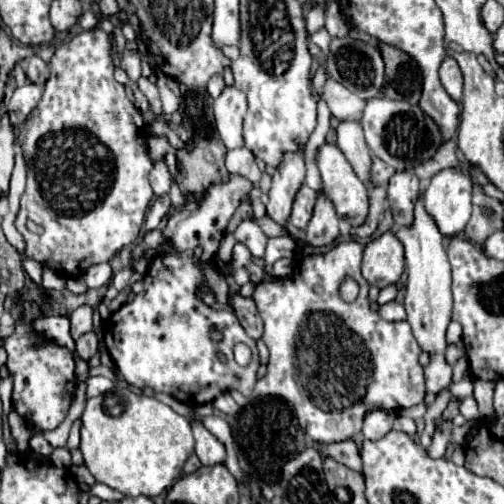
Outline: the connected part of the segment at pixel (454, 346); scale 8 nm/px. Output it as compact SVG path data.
M451 343L451 345L447 347L447 355L445 355L445 359L447 359L447 363L455 365L455 363L457 363L457 359L459 359L459 357L463 357L463 355L465 355L463 345L461 345L461 343Z

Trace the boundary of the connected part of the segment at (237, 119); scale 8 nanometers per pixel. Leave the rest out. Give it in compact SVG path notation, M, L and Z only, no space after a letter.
M225 87L221 97L213 103L213 115L215 115L215 127L217 133L227 149L239 149L243 145L243 117L247 111L247 99L245 93L237 87Z

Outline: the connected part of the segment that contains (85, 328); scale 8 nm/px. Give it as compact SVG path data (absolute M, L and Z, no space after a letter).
M81 305L79 309L75 309L69 315L73 341L77 341L83 333L89 333L91 331L91 315L93 315L93 307L89 307L89 305Z

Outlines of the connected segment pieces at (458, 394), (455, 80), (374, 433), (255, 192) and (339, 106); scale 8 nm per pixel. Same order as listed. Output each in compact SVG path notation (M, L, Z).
M465 375L459 383L451 385L449 391L451 391L451 397L455 397L455 399L465 399L467 395L473 393L473 377L471 377L471 375Z
M445 57L445 61L441 63L441 69L439 69L439 77L441 77L445 91L451 95L451 99L459 101L463 95L463 75L453 57Z
M383 409L369 411L365 415L363 435L365 435L365 439L381 439L381 435L389 433L391 427L393 427L393 417L387 411L383 411Z
M257 185L249 191L249 203L253 207L253 215L255 217L263 217L265 215L265 205L263 205L263 199L261 199L261 189Z
M329 79L325 83L325 93L323 99L327 101L331 113L339 119L339 121L361 121L363 109L365 109L365 99L353 95L347 87L343 87L341 83Z

